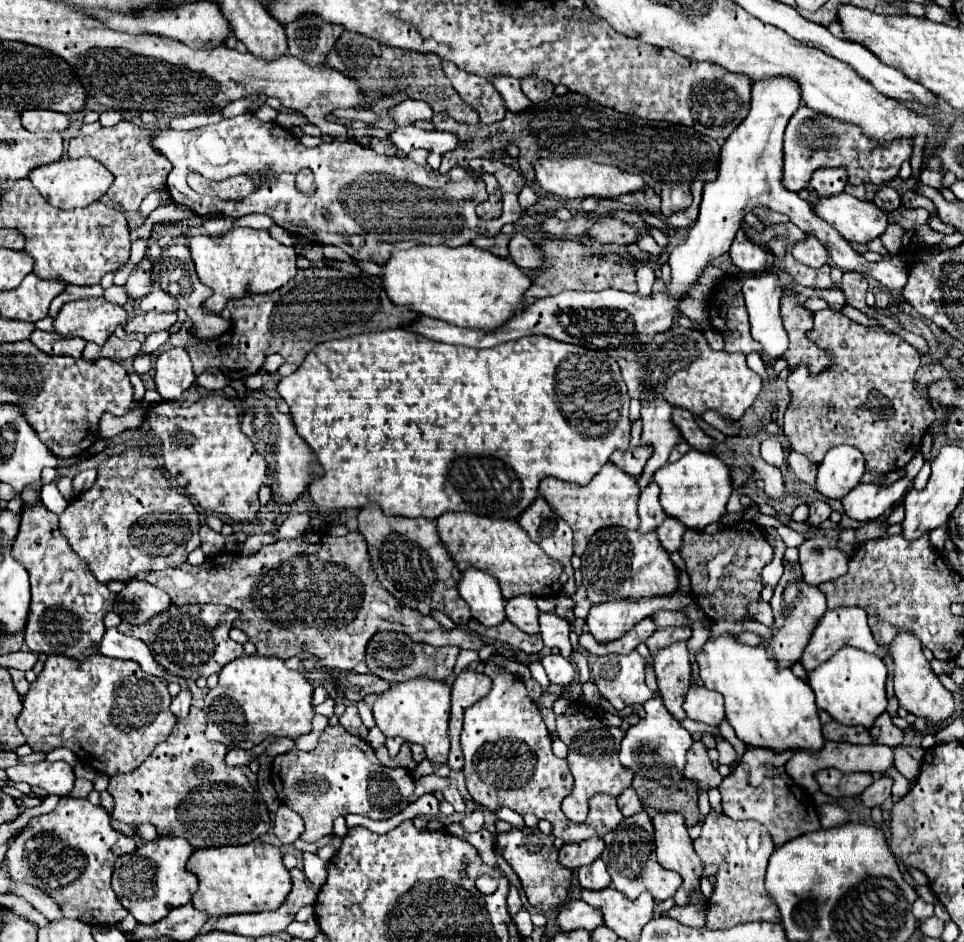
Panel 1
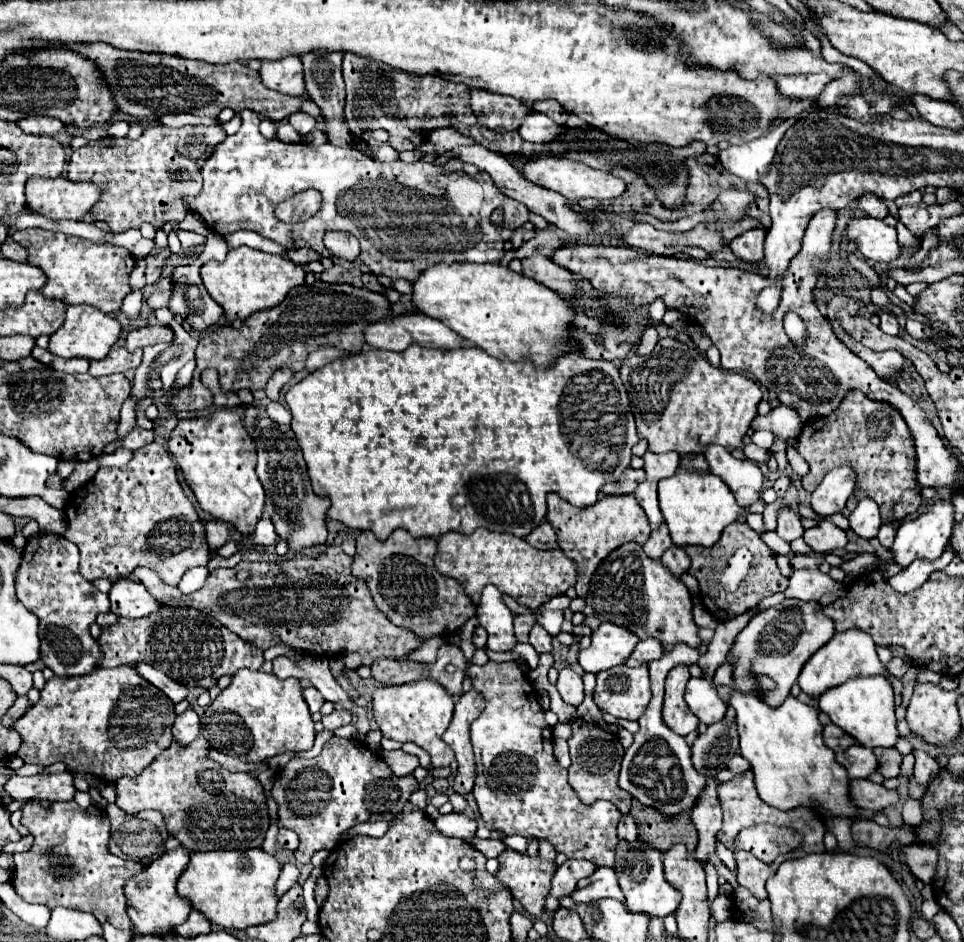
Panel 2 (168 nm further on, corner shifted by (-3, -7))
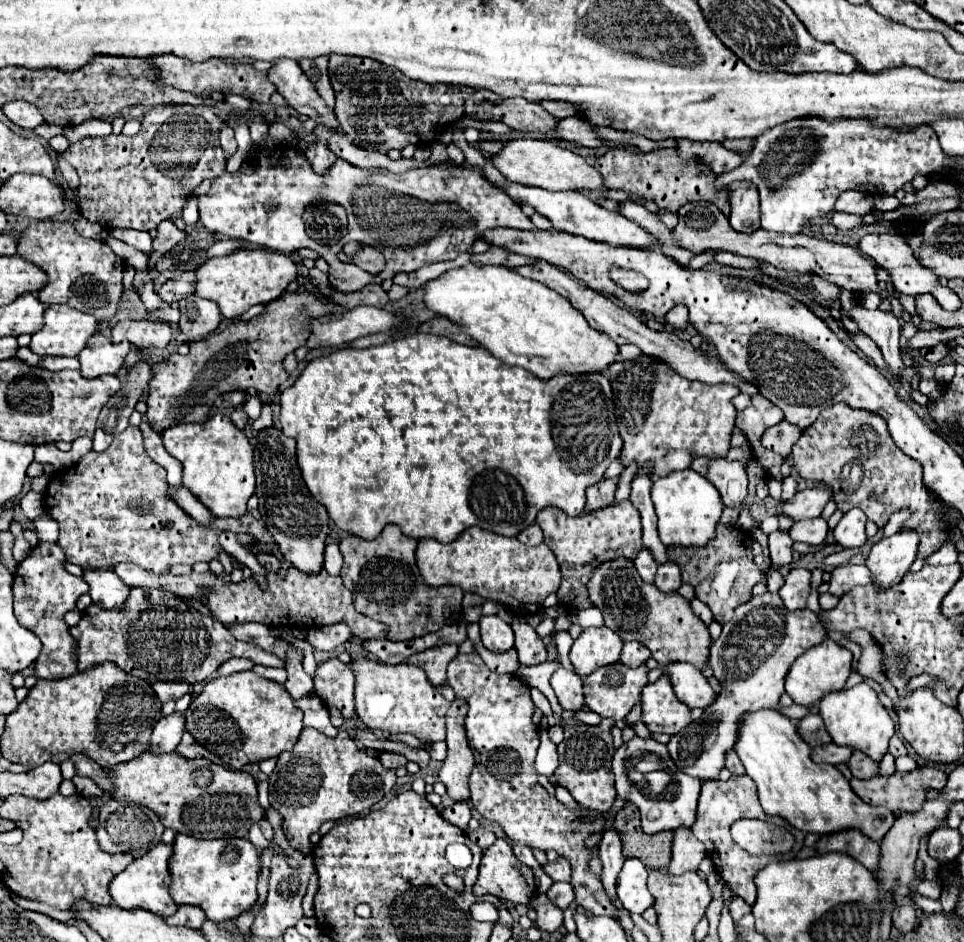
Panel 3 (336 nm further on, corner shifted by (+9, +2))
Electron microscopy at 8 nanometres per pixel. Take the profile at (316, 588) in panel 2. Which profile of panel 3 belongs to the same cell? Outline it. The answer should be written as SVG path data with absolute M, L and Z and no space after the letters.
M119 563L113 569L129 587L159 587L159 589L171 591L177 597L183 597L187 601L203 603L211 611L211 615L215 619L219 619L223 625L255 621L255 623L263 623L267 627L309 631L313 627L345 623L351 629L351 633L359 639L383 639L383 637L387 637L385 623L367 619L365 615L355 611L351 591L341 583L341 575L333 577L325 571L325 567L321 567L319 573L303 573L297 567L289 567L285 577L271 571L265 577L265 581L267 581L265 589L261 589L261 585L253 577L241 579L239 583L233 583L223 575L215 575L213 571L189 573L189 575L183 575L183 577L175 577L171 573L151 575L149 571L141 569L135 563Z

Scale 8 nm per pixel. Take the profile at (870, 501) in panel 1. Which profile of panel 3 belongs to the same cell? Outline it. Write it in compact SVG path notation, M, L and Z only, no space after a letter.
M859 507L849 509L847 513L843 513L843 519L837 523L837 527L833 529L835 541L847 549L853 547L861 547L867 541L865 535L865 513Z

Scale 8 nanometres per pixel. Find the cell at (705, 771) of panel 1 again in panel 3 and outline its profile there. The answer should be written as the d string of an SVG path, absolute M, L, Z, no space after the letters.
M687 827L675 829L669 873L681 875L687 871L697 871L703 857L705 857L705 845L693 835L693 831Z

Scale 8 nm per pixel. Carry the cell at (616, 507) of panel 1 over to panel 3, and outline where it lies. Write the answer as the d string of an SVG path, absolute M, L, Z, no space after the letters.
M629 499L611 503L591 513L581 513L577 517L569 517L559 507L549 505L537 513L537 523L543 529L545 543L555 553L563 573L561 587L557 591L559 603L569 609L591 607L585 587L595 565L603 563L603 559L615 559L615 555L625 555L629 559L635 559L635 555L641 551L639 511L629 503Z

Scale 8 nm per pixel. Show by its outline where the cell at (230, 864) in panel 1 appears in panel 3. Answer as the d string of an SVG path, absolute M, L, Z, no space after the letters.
M177 835L173 843L173 859L169 861L171 885L169 893L177 905L199 905L207 919L213 923L225 923L239 913L251 909L257 903L257 875L259 875L259 853L249 839L195 839L189 835Z

